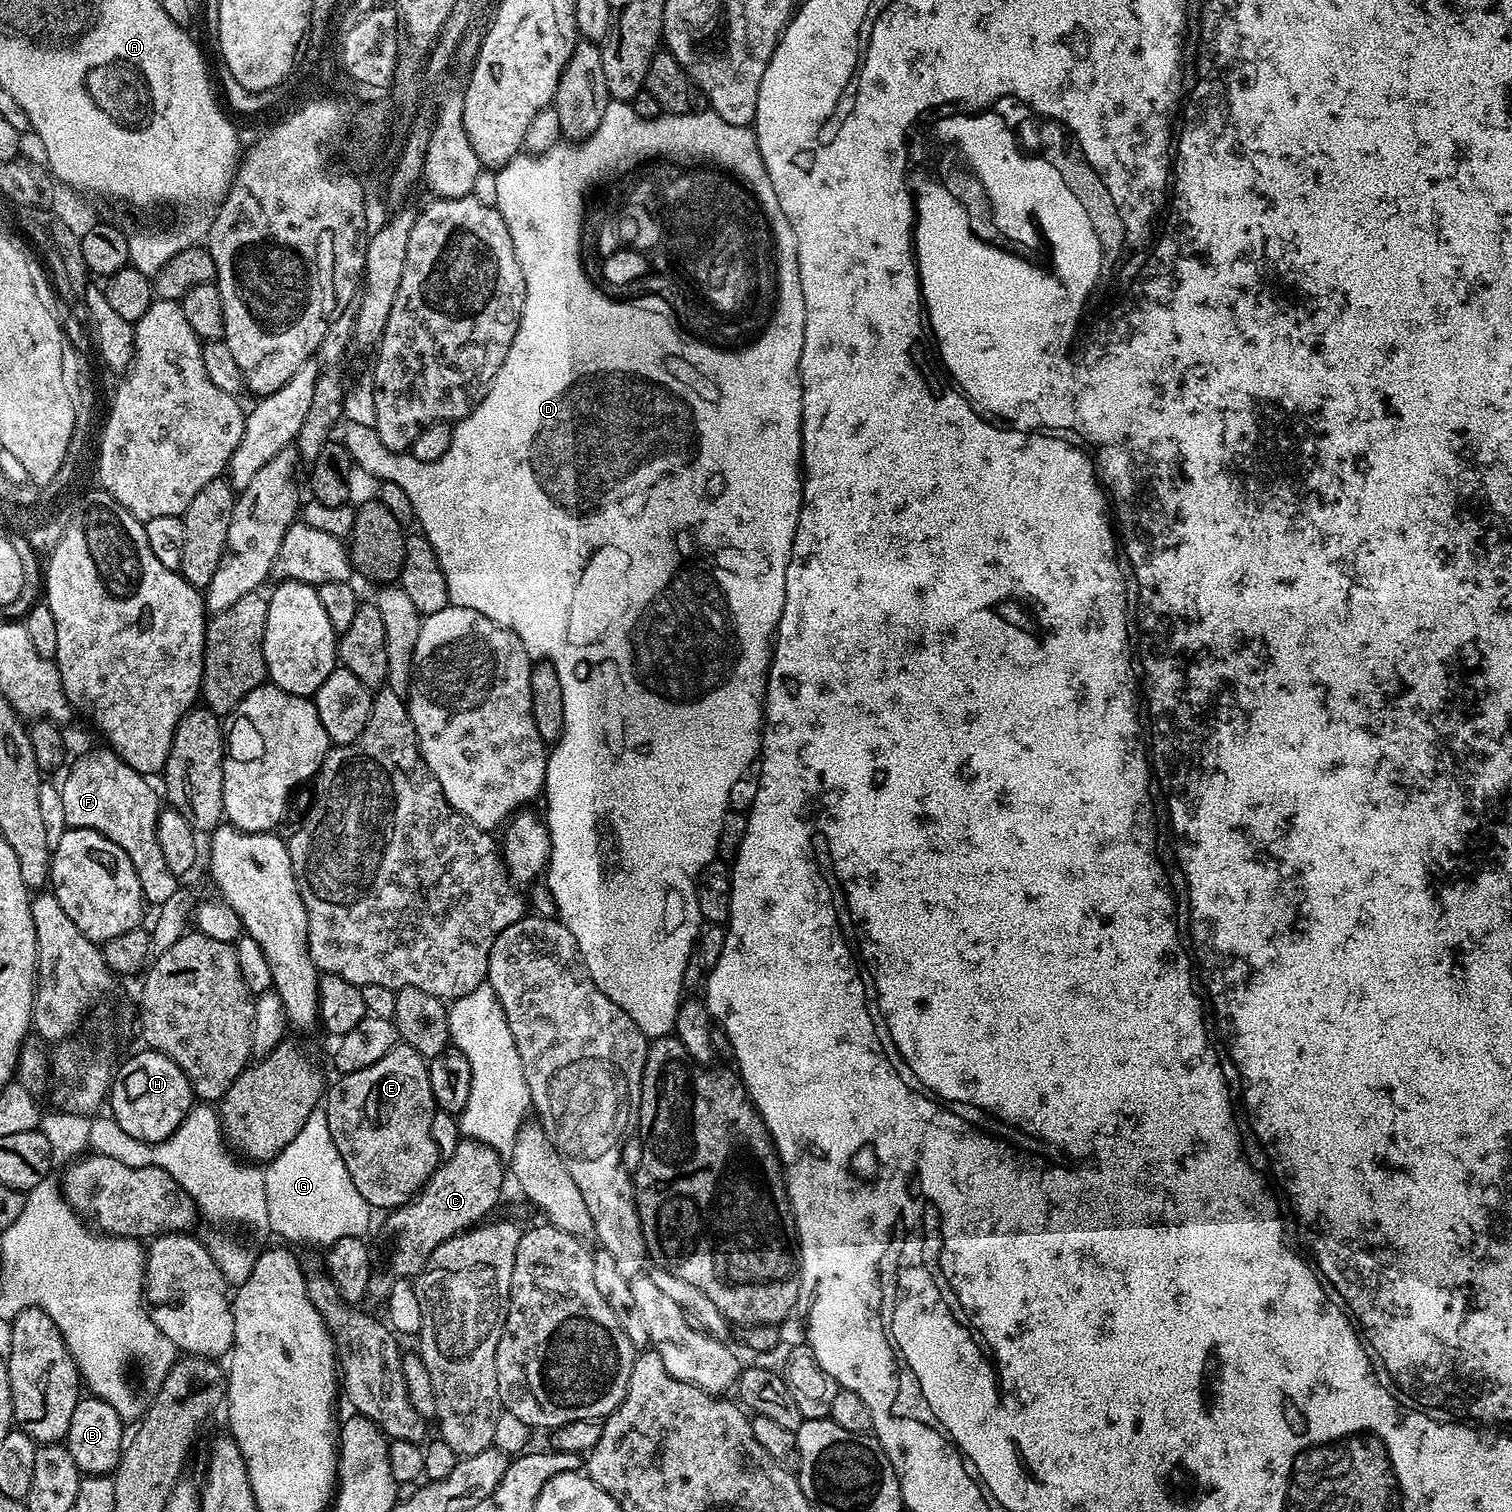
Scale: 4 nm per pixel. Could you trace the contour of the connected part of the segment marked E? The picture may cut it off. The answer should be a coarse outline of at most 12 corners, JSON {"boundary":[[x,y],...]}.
{"boundary":[[398,1042],[326,1092],[330,1138],[372,1206],[442,1163],[425,1057]]}

